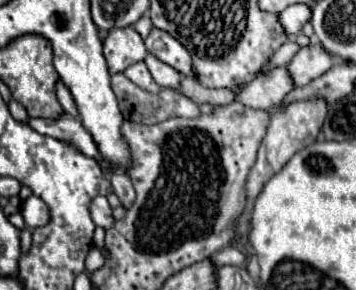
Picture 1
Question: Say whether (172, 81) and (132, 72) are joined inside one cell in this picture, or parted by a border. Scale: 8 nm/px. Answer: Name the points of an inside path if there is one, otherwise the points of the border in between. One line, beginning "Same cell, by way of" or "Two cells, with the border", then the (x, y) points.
Two cells, with the border (144, 62), (148, 66), (148, 69), (150, 70), (150, 73), (152, 74), (154, 81), (161, 88)

